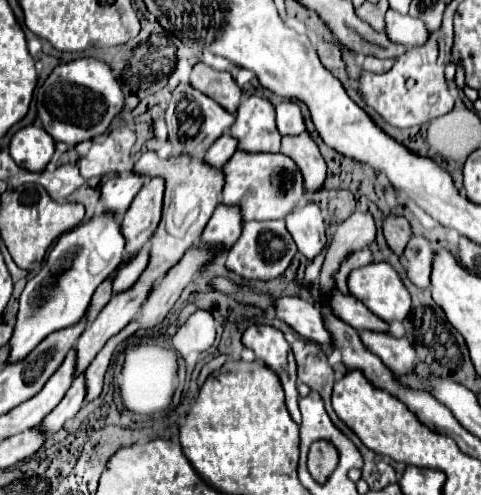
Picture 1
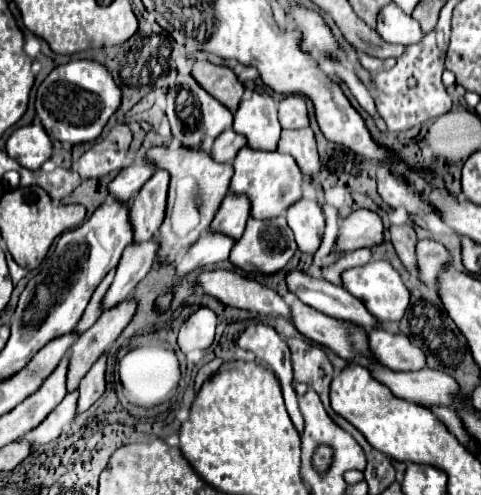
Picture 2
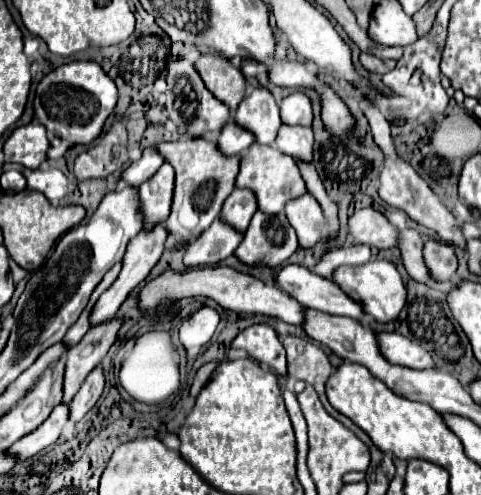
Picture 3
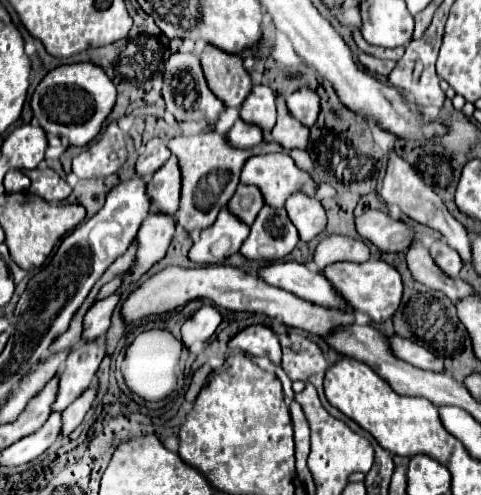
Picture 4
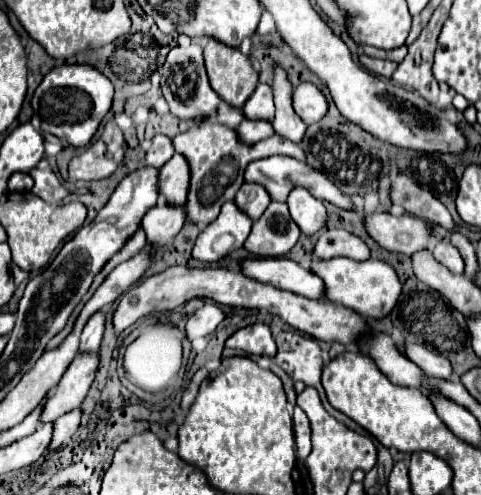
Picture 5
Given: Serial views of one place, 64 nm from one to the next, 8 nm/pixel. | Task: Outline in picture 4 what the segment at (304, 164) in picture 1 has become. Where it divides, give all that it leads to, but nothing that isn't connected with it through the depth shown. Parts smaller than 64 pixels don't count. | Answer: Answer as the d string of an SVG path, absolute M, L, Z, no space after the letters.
M280 98L278 122L276 122L276 128L272 130L272 140L286 150L292 150L292 148L308 150L308 138L310 138L310 130L298 120L292 120L292 116L288 116L288 110L284 108L284 98Z

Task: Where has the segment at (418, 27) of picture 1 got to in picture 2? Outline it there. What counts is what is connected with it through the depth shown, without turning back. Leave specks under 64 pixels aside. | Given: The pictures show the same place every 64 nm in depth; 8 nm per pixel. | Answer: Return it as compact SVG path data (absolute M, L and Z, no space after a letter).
M392 2L388 6L384 6L384 10L380 12L376 30L390 44L408 46L408 44L416 44L424 38L420 24L412 16L400 12L400 8L396 8L396 4L392 4Z

